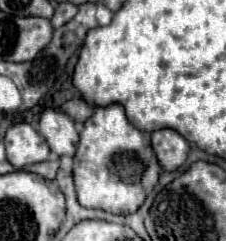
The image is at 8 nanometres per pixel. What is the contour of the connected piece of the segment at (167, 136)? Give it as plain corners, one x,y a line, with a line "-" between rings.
160,129
152,133
152,147
158,155
158,163
162,163
162,171
176,171
184,165
190,145
180,133
172,129

